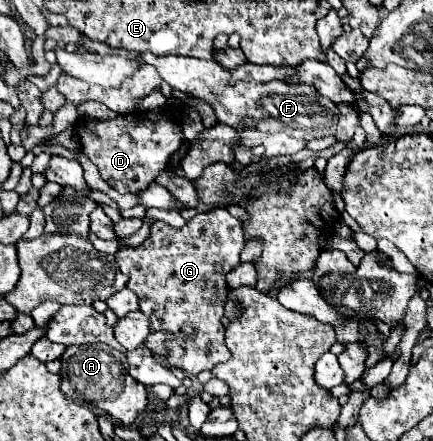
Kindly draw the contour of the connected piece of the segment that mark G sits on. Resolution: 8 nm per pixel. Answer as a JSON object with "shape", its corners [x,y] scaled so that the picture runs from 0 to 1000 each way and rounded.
{"shape":[[[485,472],[480,481],[462,481],[453,485],[443,499],[434,499],[420,517],[397,517],[388,512],[383,503],[351,503],[346,512],[346,535],[314,562],[286,562],[286,567],[273,567],[273,576],[263,580],[282,621],[291,621],[300,635],[296,635],[296,653],[323,676],[323,703],[346,721],[346,753],[388,753],[393,766],[383,766],[379,785],[388,794],[388,807],[383,807],[383,821],[388,830],[411,830],[420,834],[430,848],[457,848],[467,839],[490,839],[503,821],[522,821],[522,812],[531,812],[531,798],[522,794],[522,780],[517,780],[517,735],[508,730],[513,712],[517,712],[517,689],[527,680],[527,644],[522,644],[522,621],[540,608],[550,608],[554,599],[554,567],[564,562],[564,522],[559,522],[559,503],[545,499],[522,472]]]}

